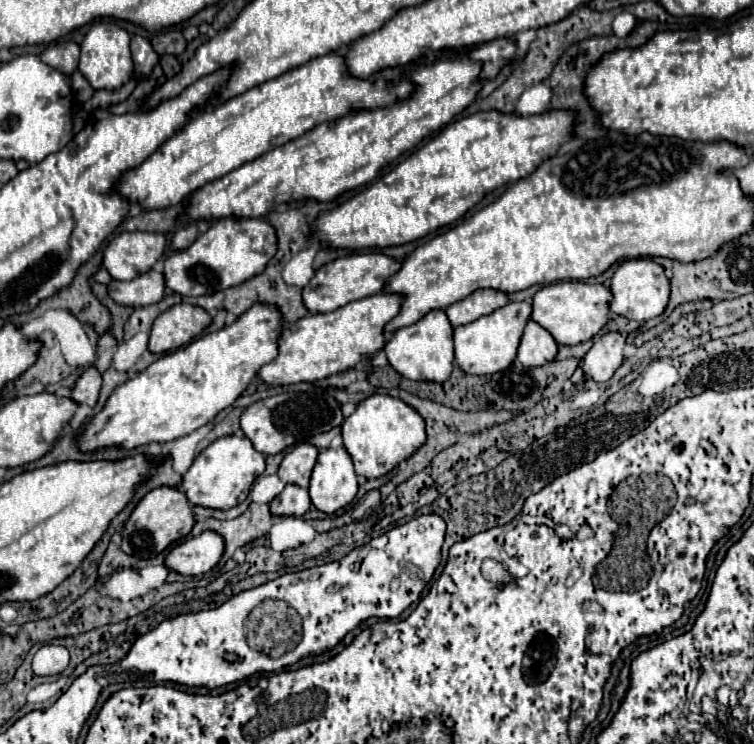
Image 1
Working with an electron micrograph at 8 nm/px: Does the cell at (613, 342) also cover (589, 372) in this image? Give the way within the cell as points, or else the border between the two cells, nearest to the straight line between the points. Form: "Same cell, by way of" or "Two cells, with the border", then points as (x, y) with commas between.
Same cell, by way of (609, 361)

